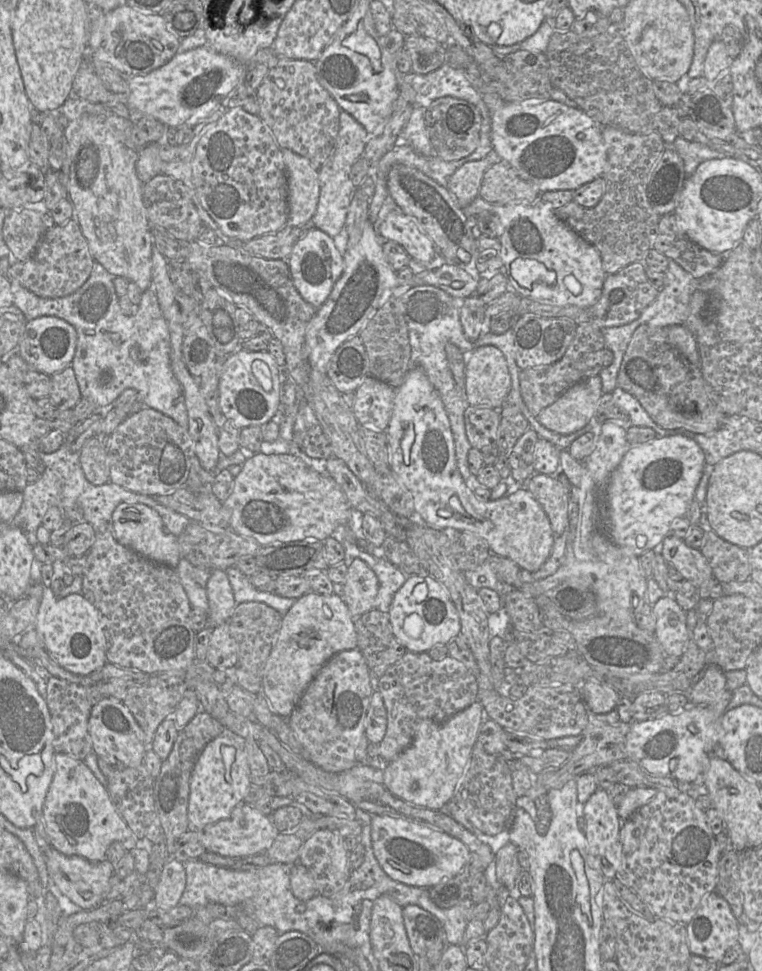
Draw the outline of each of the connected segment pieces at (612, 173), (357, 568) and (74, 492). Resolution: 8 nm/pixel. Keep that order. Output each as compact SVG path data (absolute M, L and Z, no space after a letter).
M603 126L607 165L602 178L605 191L599 203L586 208L574 201L554 209L555 214L572 230L599 251L606 274L615 274L634 262L643 262L651 248L652 233L661 216L651 209L647 185L661 158L666 144L657 131L647 134L630 133L623 129Z
M355 558L348 567L344 583L343 600L353 618L373 608L379 582L374 571L360 558Z
M61 446L53 453L39 452L44 463L44 472L34 483L28 483L22 491L23 501L13 520L5 525L18 528L31 546L38 544L36 531L42 525L42 519L51 506L60 509L78 507L82 512L83 521L92 525L95 532L111 530L112 513L115 507L122 503L141 503L155 508L155 504L148 500L148 496L132 492L112 482L102 485L90 483L80 466L79 452L73 452L66 446Z

